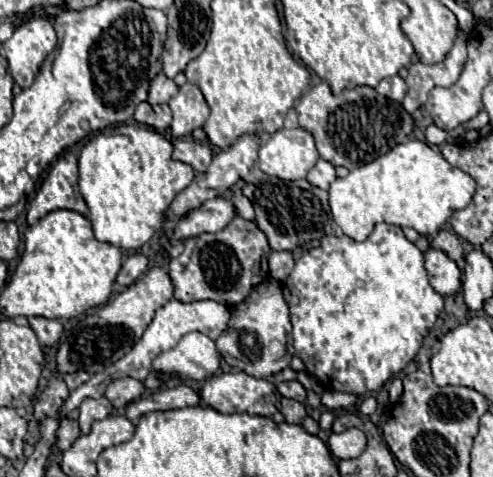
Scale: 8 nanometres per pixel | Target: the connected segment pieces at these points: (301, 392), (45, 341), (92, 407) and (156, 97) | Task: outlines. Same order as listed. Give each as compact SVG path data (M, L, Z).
M298 381L278 383L276 387L278 387L280 395L284 395L284 397L288 397L288 399L296 399L296 401L300 401L300 403L304 403L304 401L306 401L306 389L304 389Z
M30 317L28 319L30 327L38 335L40 345L54 345L60 335L62 335L62 325L56 319L46 319L46 317Z
M106 397L84 399L78 409L80 409L78 423L80 423L80 431L82 431L82 433L88 433L94 421L104 419L104 417L108 417L108 415L112 413L112 405L110 405L110 401L108 401Z
M158 73L154 79L152 79L152 85L148 89L148 103L150 105L158 105L158 103L168 103L172 95L178 93L178 85L164 77L164 73Z

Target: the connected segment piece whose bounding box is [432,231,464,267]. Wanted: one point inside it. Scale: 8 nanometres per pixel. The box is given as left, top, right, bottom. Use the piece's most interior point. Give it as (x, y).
(448, 242)

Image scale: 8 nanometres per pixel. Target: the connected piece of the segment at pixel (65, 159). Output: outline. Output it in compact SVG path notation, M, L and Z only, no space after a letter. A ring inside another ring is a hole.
M62 153L54 161L28 209L28 225L56 209L70 209L88 217L88 207L78 191L78 157L74 153Z

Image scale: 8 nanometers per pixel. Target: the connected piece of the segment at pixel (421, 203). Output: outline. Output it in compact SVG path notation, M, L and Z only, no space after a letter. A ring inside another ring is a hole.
M413 139L408 143L396 145L386 155L378 157L376 161L372 161L368 165L352 169L342 179L336 177L336 181L330 185L330 209L332 209L334 221L354 241L368 239L368 235L372 233L376 223L392 223L392 225L400 225L400 227L412 227L420 235L436 235L454 211L464 209L472 201L474 189L476 189L476 183L470 175L448 165L448 161L430 145Z

